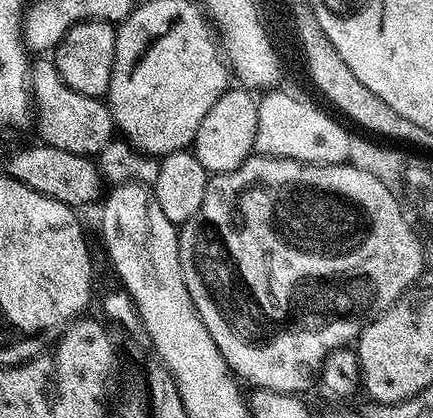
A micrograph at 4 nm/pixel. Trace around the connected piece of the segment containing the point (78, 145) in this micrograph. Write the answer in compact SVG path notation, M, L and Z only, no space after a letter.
M37 58L34 60L37 61L34 64L32 61L31 64L31 108L35 116L37 112L37 132L41 135L40 143L50 144L59 150L67 150L71 154L96 157L103 150L103 146L107 146L107 142L114 139L115 136L115 125L108 103L96 96L84 96L71 90L63 82L63 78L59 78L52 59Z

